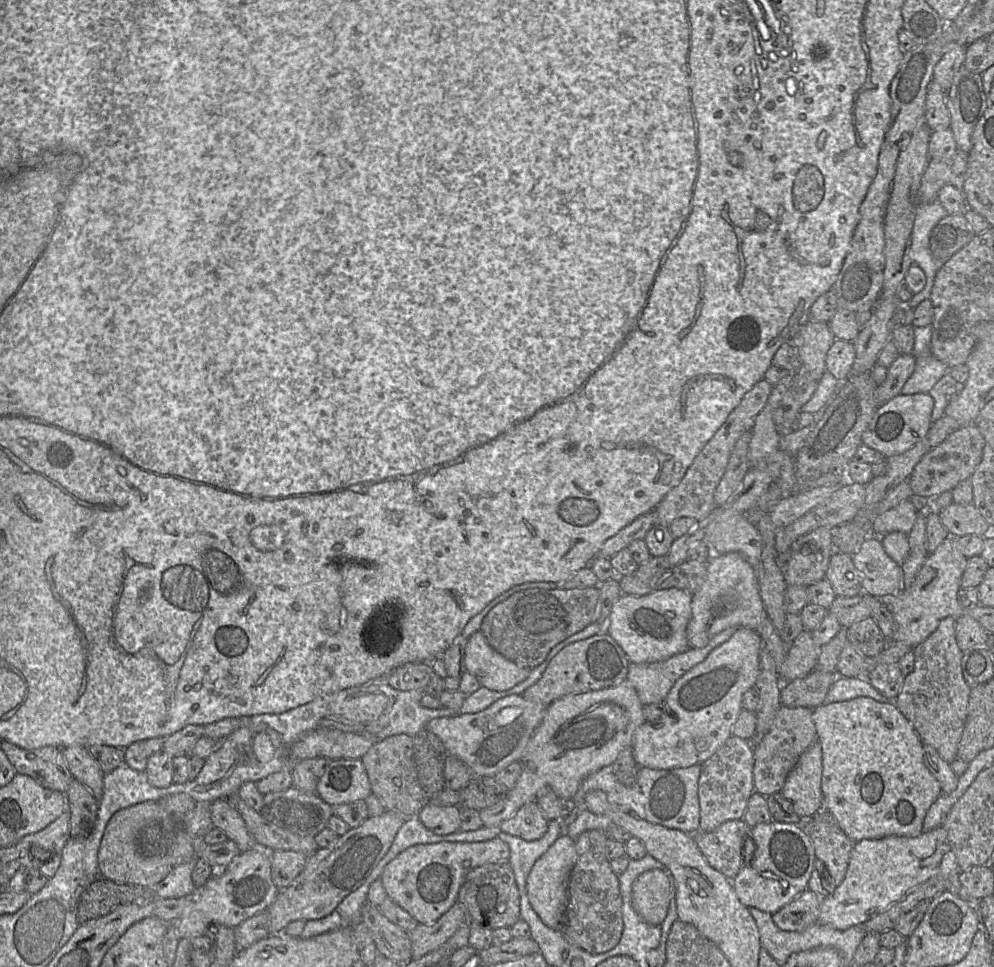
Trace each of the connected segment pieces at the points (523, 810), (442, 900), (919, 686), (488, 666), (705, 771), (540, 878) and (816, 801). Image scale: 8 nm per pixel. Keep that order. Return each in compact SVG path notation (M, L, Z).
M536 801L524 804L512 817L504 820L499 828L501 832L517 836L526 841L540 839L548 829L546 818Z
M498 837L481 842L439 842L411 846L383 869L381 881L387 897L420 924L436 922L457 901L466 875L472 869L509 860L509 845Z
M948 616L946 618L943 618L935 631L929 635L929 637L924 640L922 643L918 644L913 648L914 650L914 669L913 671L905 676L904 682L902 685L902 688L897 695L895 699L889 699L889 700L895 700L895 705L899 709L899 711L904 715L904 717L911 722L913 727L915 728L917 734L919 735L920 739L924 744L929 744L933 746L940 757L945 760L948 763L953 762L957 758L957 748L958 748L958 743L961 739L961 735L964 729L965 721L967 718L967 708L968 708L968 700L969 700L969 694L971 688L968 686L966 683L963 672L962 672L962 667L961 667L961 660L963 657L963 652L959 648L957 641L956 641L956 636L955 636L955 626L956 626L956 618L953 616Z
M481 631L468 638L465 666L481 686L493 691L505 691L514 687L524 681L532 670L518 666L496 652Z
M733 735L709 759L701 764L698 784L699 831L713 831L724 822L743 818L748 800L755 791L753 767L754 757L751 743Z
M562 834L535 862L528 875L527 894L530 904L543 923L551 929L560 929L564 925L568 904L568 880L576 861L575 841Z
M816 741L803 752L780 791L801 819L812 818L825 809L821 789L822 770L822 748Z

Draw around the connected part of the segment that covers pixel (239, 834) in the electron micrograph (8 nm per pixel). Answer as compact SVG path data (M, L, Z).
M219 798L211 802L210 813L214 827L223 830L228 839L236 843L240 853L256 846L241 814L228 799Z

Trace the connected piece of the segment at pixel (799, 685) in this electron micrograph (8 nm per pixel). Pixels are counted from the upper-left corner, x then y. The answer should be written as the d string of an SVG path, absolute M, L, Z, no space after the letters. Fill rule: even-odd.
M815 668L803 678L784 682L781 689L781 704L789 708L815 709L823 704L837 676L837 671L824 672Z

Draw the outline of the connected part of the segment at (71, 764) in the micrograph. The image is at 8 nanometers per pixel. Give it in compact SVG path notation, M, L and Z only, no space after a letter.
M81 745L61 749L73 778L85 785L99 801L103 795L104 772L86 747Z

